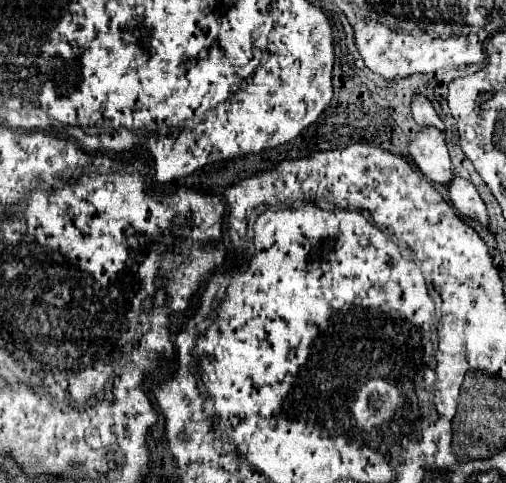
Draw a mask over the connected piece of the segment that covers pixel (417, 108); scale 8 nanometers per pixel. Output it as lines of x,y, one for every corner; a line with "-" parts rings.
416,93
416,95
412,97
412,117
416,119
418,125
434,125
434,127
438,127
440,131
444,131
444,123
442,123
442,119
436,115
432,103
428,101
428,97
424,97
424,95
420,95
420,93

